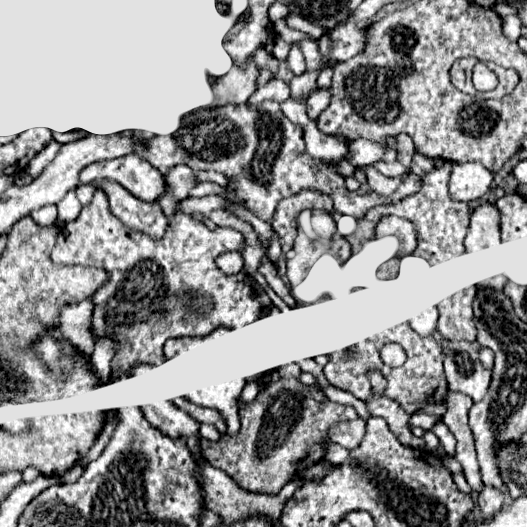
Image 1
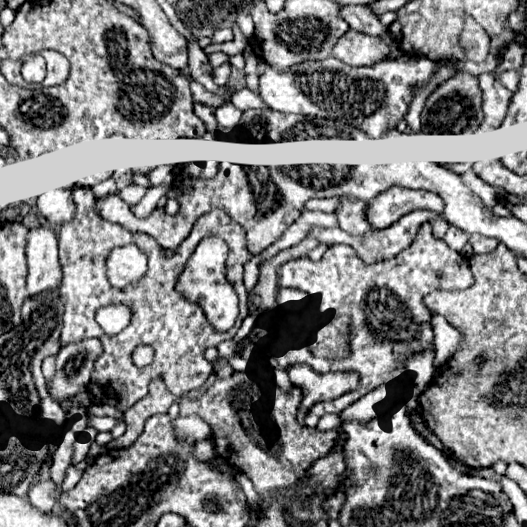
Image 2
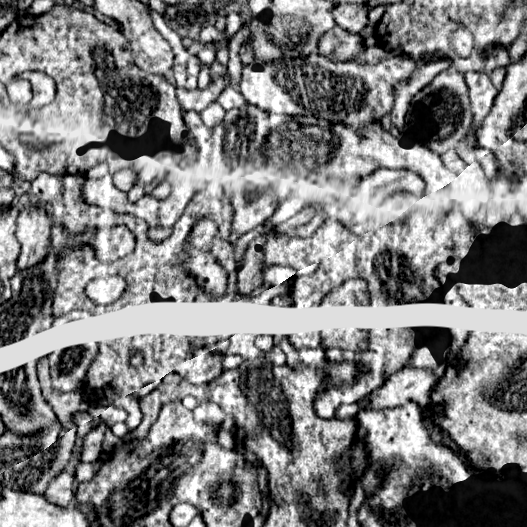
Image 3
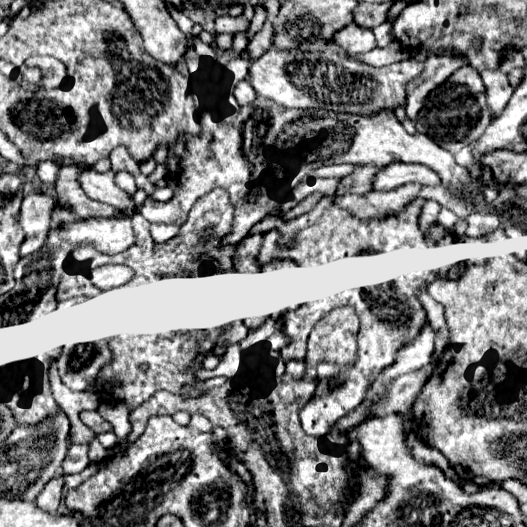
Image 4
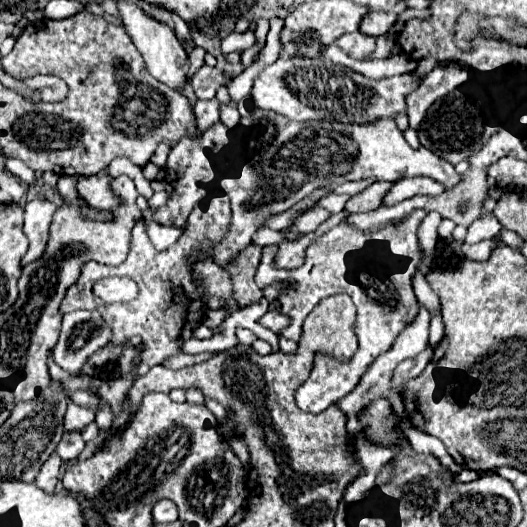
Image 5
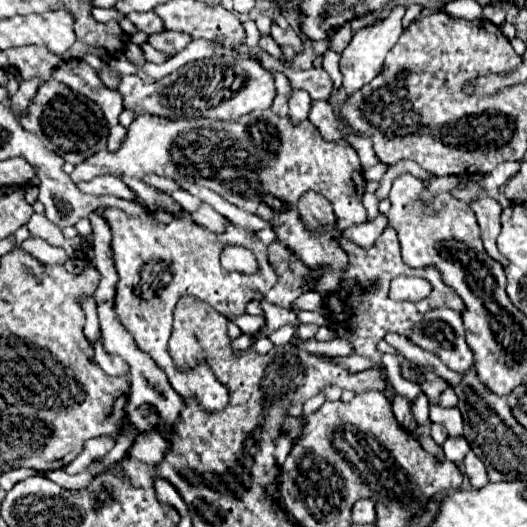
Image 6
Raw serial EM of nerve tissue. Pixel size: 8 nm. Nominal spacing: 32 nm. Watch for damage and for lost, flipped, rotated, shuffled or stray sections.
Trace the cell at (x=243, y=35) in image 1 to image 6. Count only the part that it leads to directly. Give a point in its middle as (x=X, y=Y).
(x=212, y=23)

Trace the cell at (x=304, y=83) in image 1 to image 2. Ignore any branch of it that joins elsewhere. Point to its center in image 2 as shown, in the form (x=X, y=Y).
(x=200, y=69)

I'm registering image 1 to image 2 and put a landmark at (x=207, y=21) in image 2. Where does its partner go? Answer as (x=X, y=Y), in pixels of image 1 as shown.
(x=313, y=11)

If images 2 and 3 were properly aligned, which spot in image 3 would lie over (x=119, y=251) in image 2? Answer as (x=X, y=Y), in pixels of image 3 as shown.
(x=110, y=232)

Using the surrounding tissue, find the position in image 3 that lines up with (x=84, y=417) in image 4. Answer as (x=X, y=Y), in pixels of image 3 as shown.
(x=76, y=418)

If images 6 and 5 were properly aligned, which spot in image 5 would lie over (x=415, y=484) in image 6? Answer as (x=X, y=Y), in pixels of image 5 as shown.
(x=111, y=484)

